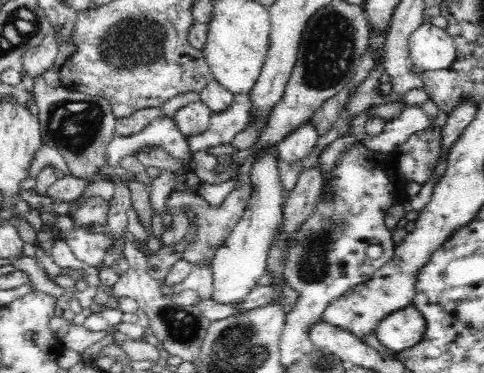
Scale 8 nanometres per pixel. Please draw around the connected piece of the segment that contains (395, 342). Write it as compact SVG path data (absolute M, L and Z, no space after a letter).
M411 304L401 310L385 315L373 334L377 340L394 353L403 353L415 346L424 337L426 322L424 316Z

